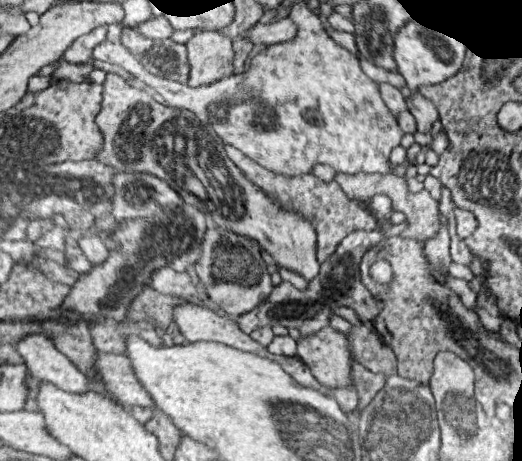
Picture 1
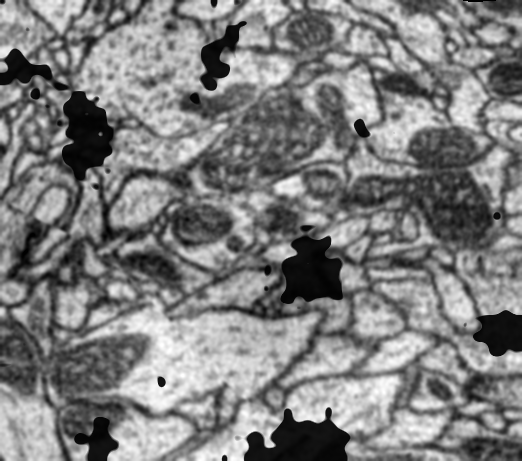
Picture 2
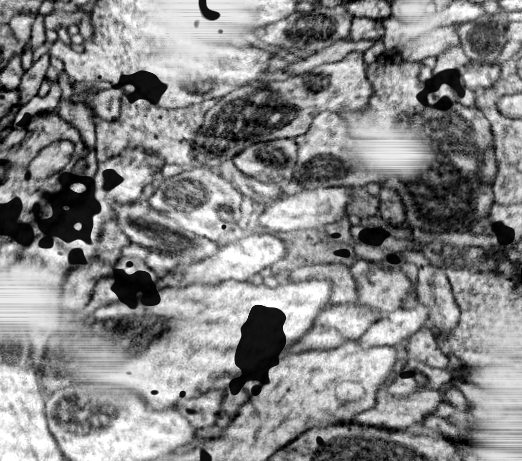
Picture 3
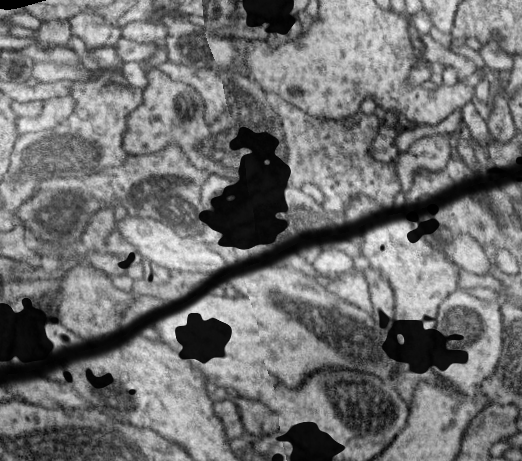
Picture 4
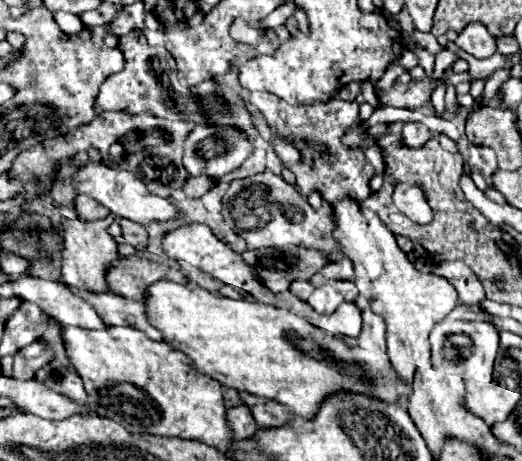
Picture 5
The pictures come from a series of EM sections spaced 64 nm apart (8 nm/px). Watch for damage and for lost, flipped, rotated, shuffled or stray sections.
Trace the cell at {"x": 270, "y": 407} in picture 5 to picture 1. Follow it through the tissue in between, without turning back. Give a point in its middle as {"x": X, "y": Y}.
{"x": 190, "y": 456}

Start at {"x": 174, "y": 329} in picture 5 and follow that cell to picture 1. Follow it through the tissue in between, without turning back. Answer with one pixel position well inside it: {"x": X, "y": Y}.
{"x": 237, "y": 400}

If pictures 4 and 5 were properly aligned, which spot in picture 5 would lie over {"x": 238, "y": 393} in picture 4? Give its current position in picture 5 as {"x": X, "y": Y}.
{"x": 255, "y": 396}

